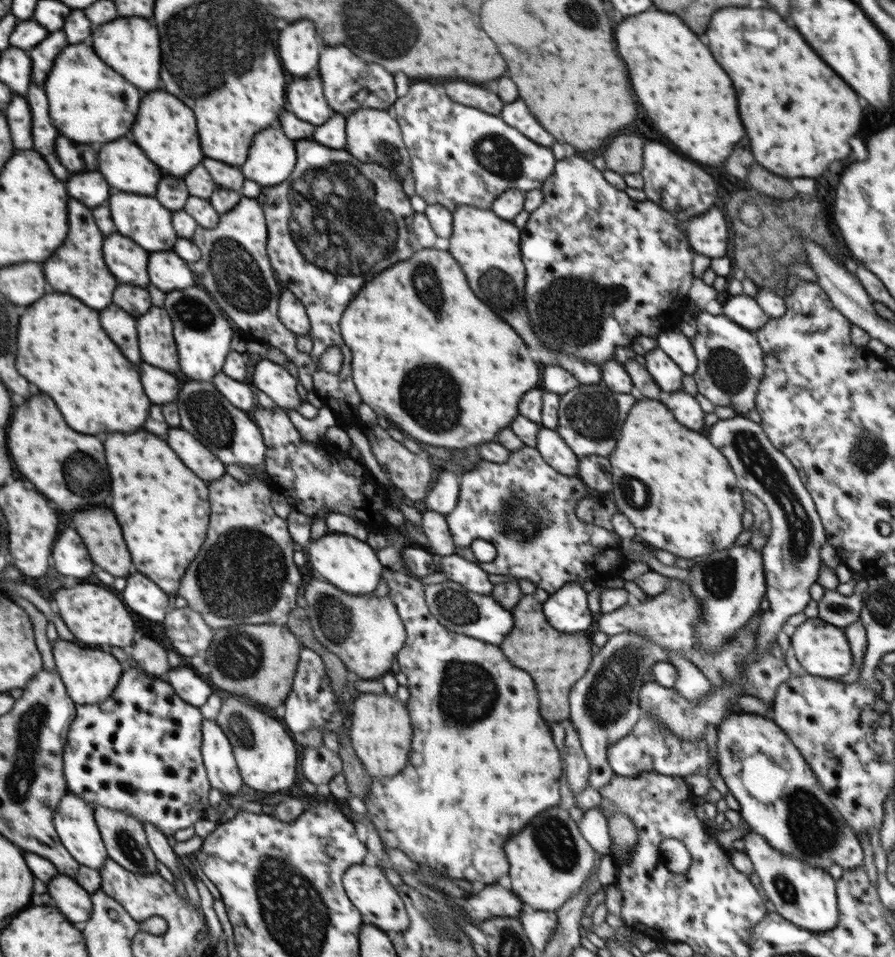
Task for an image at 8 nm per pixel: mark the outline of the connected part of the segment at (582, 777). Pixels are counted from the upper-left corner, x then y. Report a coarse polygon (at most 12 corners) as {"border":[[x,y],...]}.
{"border":[[566,726],[566,776],[573,796],[589,785],[578,731]]}

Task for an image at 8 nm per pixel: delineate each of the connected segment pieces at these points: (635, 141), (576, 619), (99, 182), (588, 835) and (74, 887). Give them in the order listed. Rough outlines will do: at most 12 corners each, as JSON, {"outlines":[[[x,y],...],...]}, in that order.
{"outlines":[[[618,136],[604,150],[614,172],[642,172],[644,140]],[[568,582],[543,602],[550,626],[562,633],[592,624],[588,594]],[[84,172],[68,180],[72,198],[92,208],[110,198],[100,172]],[[586,809],[578,830],[595,852],[611,854],[603,812]],[[58,875],[48,886],[54,906],[70,922],[90,920],[91,894]]]}

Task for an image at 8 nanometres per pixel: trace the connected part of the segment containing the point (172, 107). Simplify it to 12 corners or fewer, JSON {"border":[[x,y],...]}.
{"border":[[148,92],[132,134],[172,176],[204,160],[194,112]]}

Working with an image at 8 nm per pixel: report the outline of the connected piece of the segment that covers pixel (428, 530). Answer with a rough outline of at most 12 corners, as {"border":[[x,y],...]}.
{"border":[[427,510],[421,524],[437,558],[456,547],[445,514]]}

